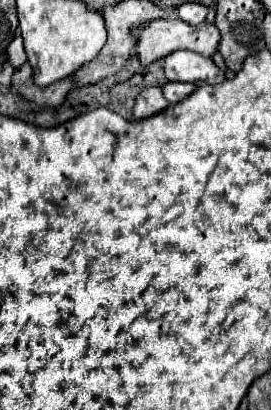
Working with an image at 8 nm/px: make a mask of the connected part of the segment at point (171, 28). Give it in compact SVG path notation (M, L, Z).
M158 18L154 22L142 22L142 26L134 26L132 34L136 36L136 52L142 66L148 66L160 58L166 58L174 50L192 50L200 56L212 56L216 52L220 32L214 24L202 24L202 26L188 26L180 18Z

